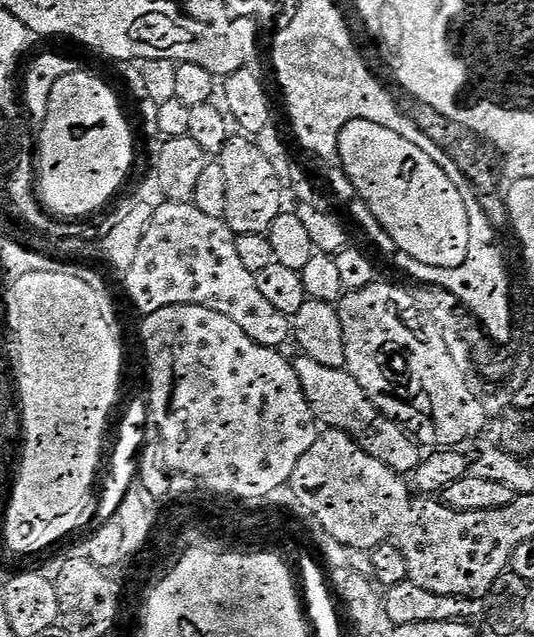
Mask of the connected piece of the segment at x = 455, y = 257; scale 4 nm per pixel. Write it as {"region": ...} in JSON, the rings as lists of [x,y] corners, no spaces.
{"region":[[[352,120],[340,132],[338,157],[340,166],[346,169],[347,175],[345,174],[345,177],[350,185],[354,187],[355,195],[365,202],[367,210],[373,212],[374,219],[380,223],[383,231],[388,235],[389,241],[393,242],[397,249],[402,250],[408,256],[412,256],[418,262],[436,268],[460,268],[460,264],[464,264],[464,260],[468,256],[468,212],[464,208],[464,200],[460,200],[459,183],[451,180],[449,173],[443,167],[437,166],[420,148],[416,148],[416,144],[404,140],[404,136],[400,136],[397,130],[389,125],[381,122],[369,122],[368,120]]]}

